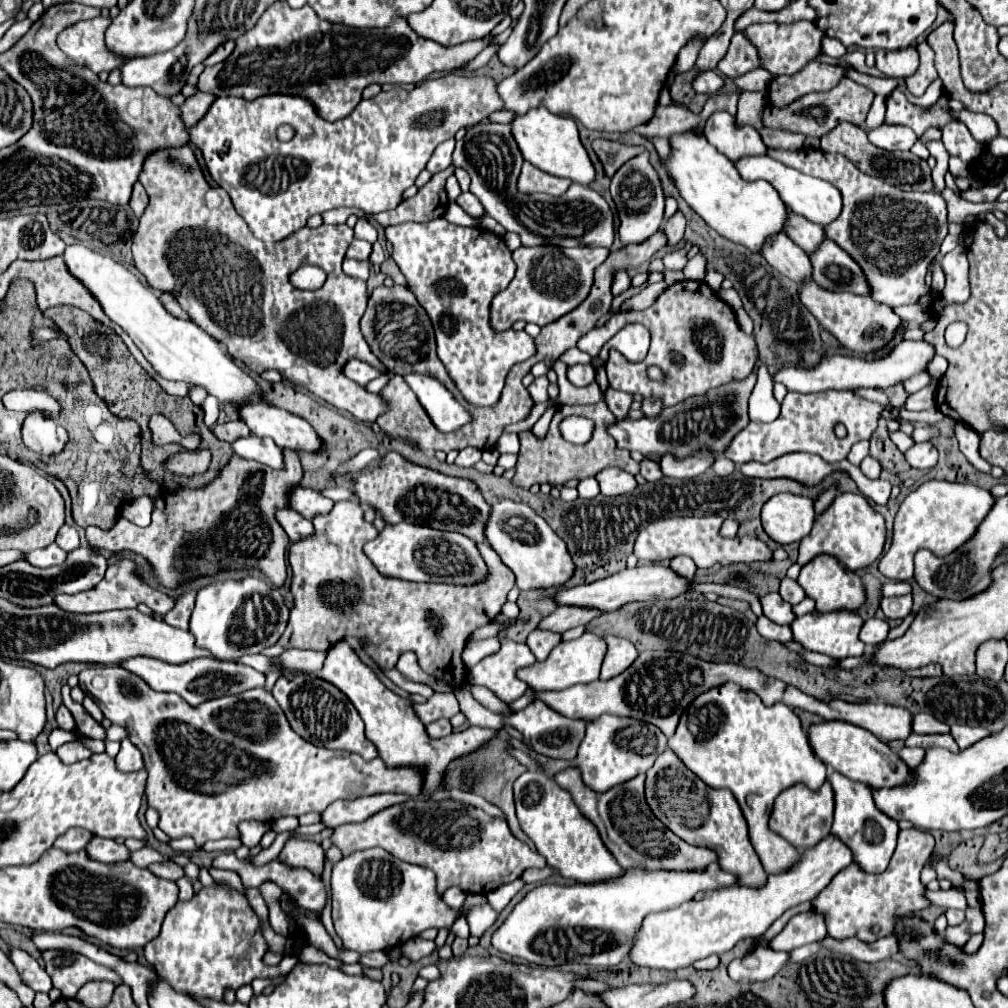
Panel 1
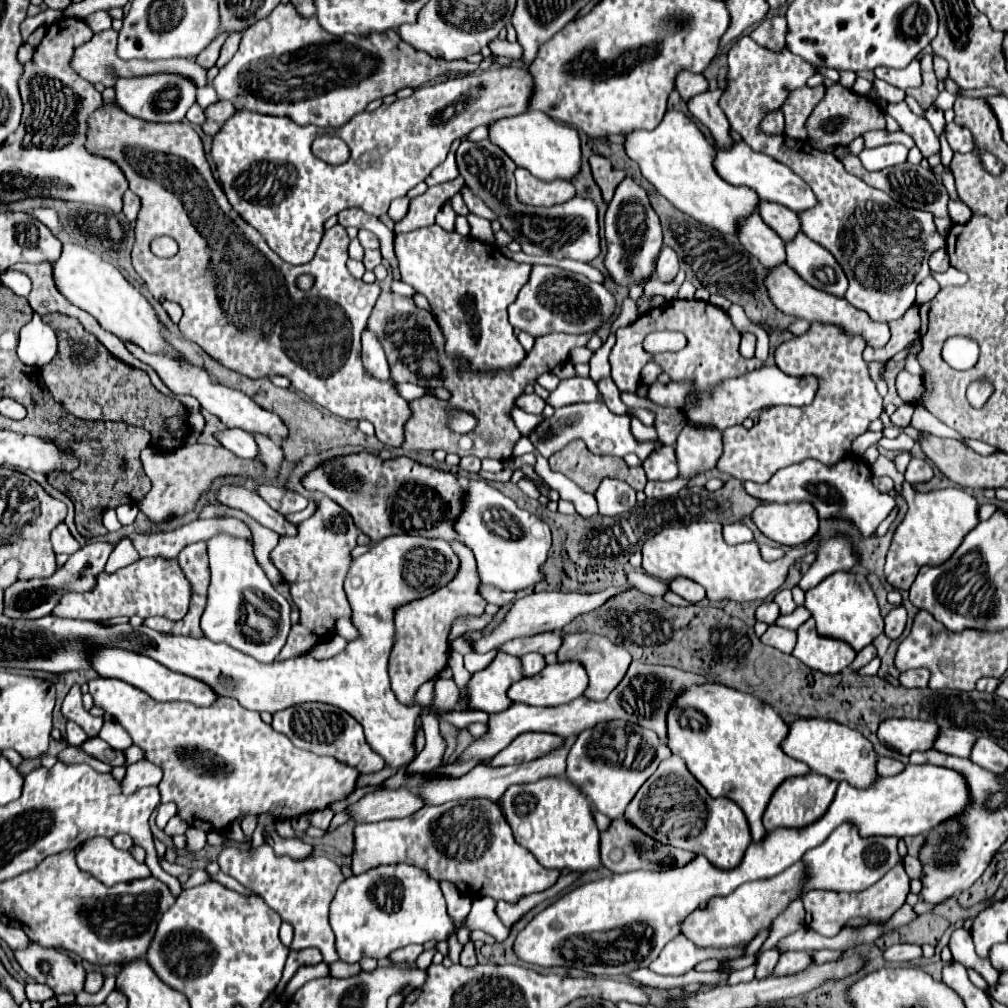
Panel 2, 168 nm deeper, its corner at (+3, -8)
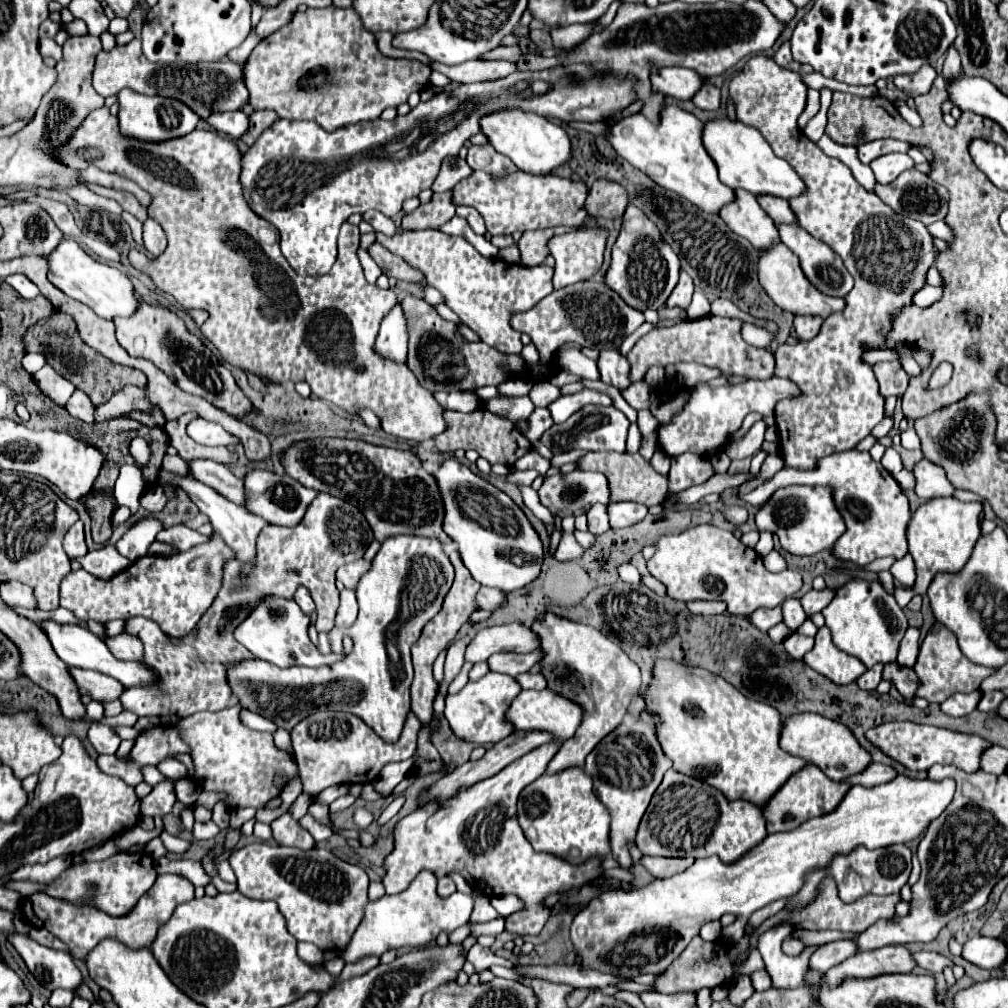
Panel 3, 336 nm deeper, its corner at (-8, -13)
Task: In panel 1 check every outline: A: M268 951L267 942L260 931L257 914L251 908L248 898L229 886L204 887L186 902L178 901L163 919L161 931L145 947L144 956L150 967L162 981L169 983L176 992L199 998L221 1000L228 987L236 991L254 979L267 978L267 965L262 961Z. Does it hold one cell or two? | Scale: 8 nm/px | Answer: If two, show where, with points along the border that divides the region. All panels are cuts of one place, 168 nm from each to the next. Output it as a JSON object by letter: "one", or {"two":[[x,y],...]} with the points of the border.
{"A":"one"}

